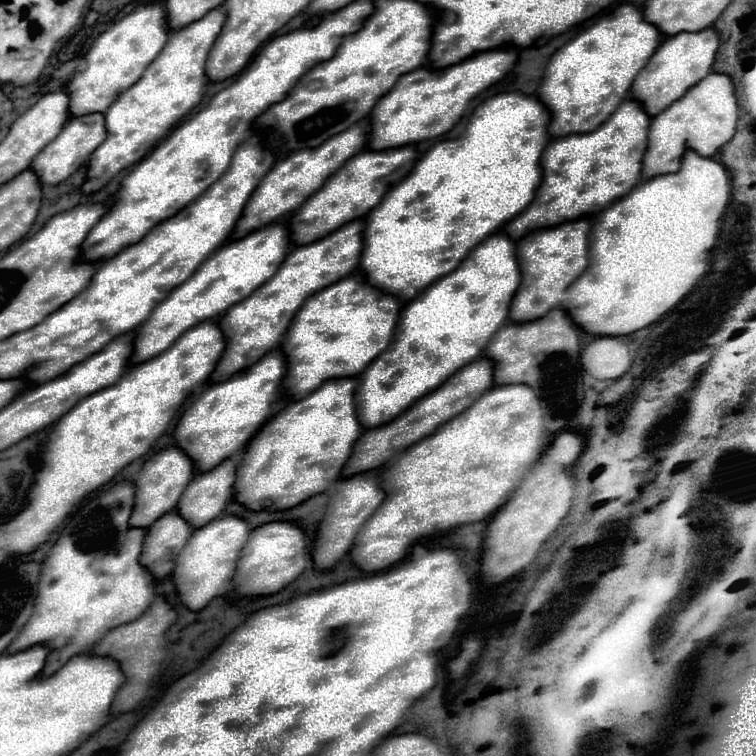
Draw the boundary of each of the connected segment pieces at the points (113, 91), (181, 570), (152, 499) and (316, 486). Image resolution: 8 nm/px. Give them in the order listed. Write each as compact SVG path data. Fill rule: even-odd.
M160 3L142 5L118 23L110 25L88 49L86 69L74 73L66 85L66 91L70 91L70 119L90 113L106 113L112 101L142 77L144 69L168 41L168 35L166 11Z
M232 515L218 517L208 525L204 525L202 529L194 531L194 535L190 537L190 543L186 543L186 547L182 549L182 555L178 555L178 563L174 565L174 573L172 573L178 597L184 607L188 607L190 611L200 611L214 597L226 591L226 585L234 573L236 557L242 545L246 543L248 535L250 535L248 523Z
M168 447L160 453L156 453L154 457L150 457L134 481L136 495L134 495L134 507L132 507L128 525L144 529L144 527L150 527L162 515L166 515L166 511L172 511L176 507L176 501L182 495L184 487L190 483L192 475L194 475L192 461L178 447Z
M330 379L300 401L290 403L276 417L272 417L250 441L238 465L238 479L234 483L234 497L250 511L284 511L300 505L302 501L324 493L328 483L340 477L344 463L352 453L352 445L362 433L354 411L356 379Z

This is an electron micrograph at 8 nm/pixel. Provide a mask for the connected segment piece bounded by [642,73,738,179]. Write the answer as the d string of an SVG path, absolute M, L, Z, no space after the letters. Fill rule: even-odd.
M710 73L706 79L698 81L686 95L674 101L666 111L656 115L648 131L648 147L642 159L642 179L652 179L654 175L666 175L678 171L682 151L686 147L698 151L698 155L714 157L718 149L732 139L738 119L734 85L728 75Z

